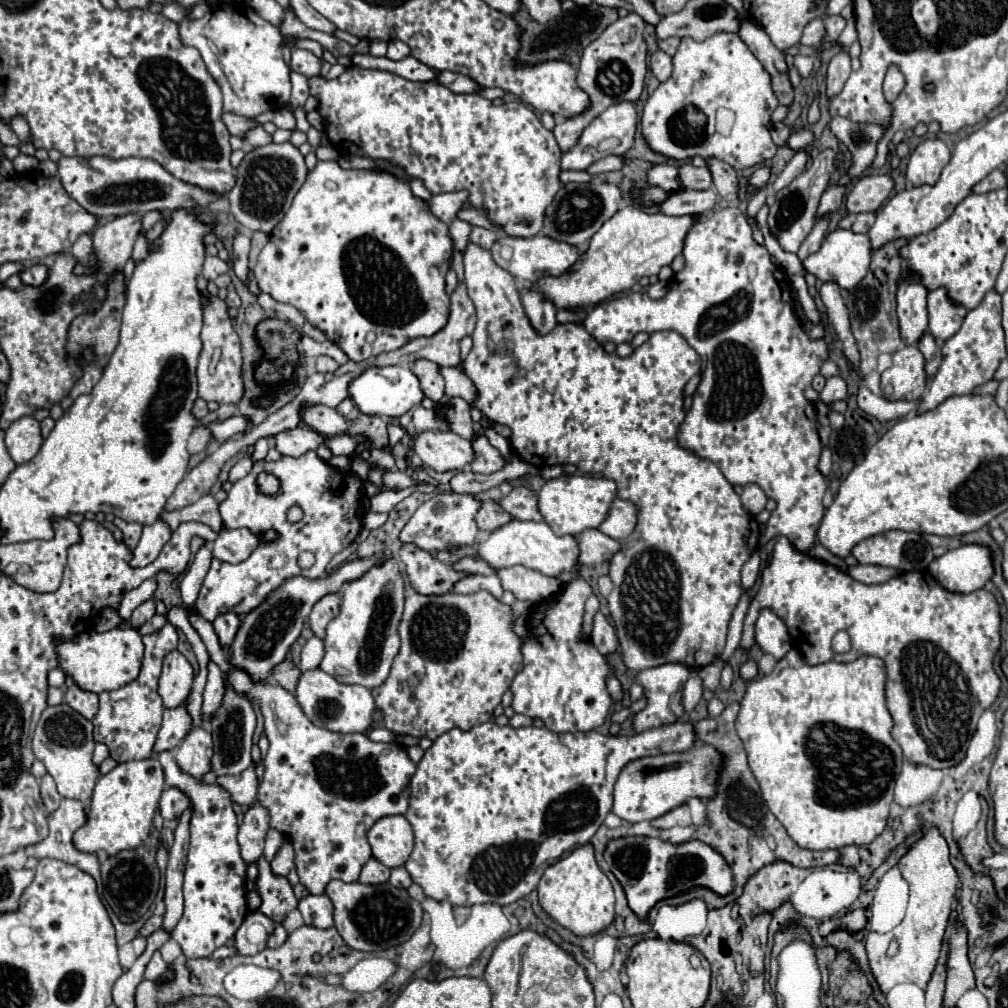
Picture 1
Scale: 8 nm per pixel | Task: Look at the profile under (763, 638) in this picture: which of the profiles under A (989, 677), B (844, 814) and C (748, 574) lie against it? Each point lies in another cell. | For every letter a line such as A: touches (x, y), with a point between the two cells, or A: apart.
A: touches (776, 615)
B: touches (785, 653)
C: apart

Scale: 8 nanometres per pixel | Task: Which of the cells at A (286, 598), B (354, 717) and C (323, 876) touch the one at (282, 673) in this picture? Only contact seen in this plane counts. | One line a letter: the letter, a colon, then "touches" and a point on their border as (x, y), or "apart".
A: touches (275, 664)
B: touches (298, 682)
C: touches (280, 686)

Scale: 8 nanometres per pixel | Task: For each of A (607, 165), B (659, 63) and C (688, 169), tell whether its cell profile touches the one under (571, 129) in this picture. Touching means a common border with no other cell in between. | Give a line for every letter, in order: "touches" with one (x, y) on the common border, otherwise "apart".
A: apart
B: touches (647, 63)
C: apart

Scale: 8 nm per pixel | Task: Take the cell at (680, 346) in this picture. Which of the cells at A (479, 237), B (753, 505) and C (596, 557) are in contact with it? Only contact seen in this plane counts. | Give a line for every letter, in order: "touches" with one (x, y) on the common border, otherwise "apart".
A: touches (479, 246)
B: touches (744, 507)
C: touches (615, 553)

